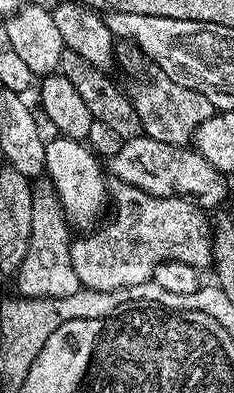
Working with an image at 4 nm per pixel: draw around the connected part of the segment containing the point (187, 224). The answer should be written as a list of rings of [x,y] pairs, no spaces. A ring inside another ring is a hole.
[[[115,178],[108,183],[108,203],[112,211],[114,207],[114,216],[70,244],[72,267],[83,288],[112,291],[149,283],[161,263],[183,263],[199,269],[211,266],[212,223],[198,204],[177,197],[157,199]]]

